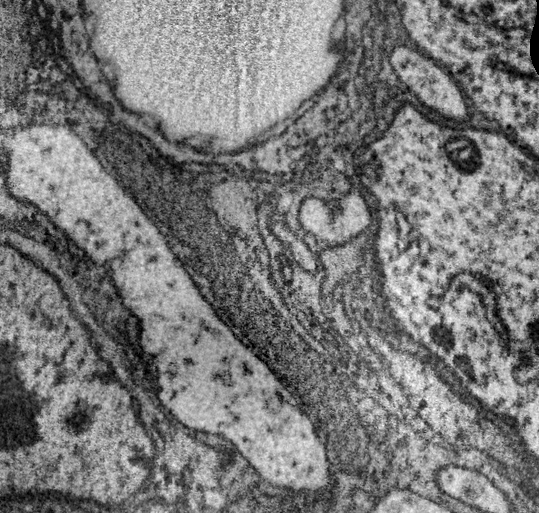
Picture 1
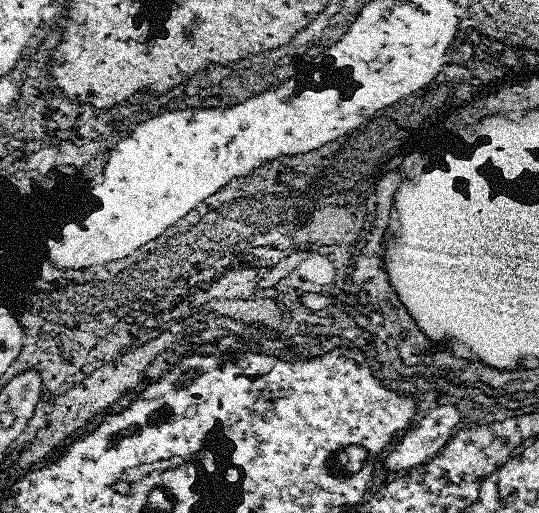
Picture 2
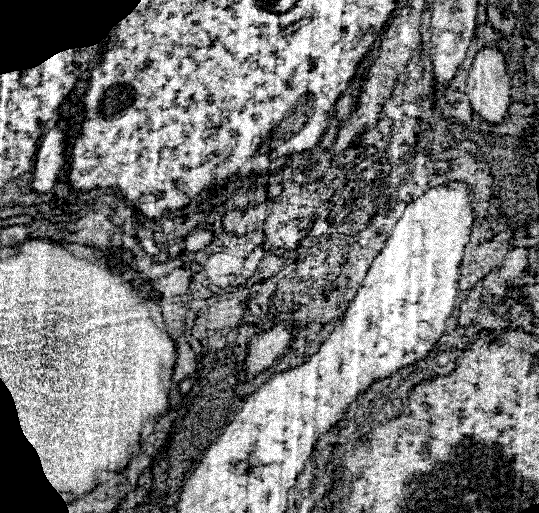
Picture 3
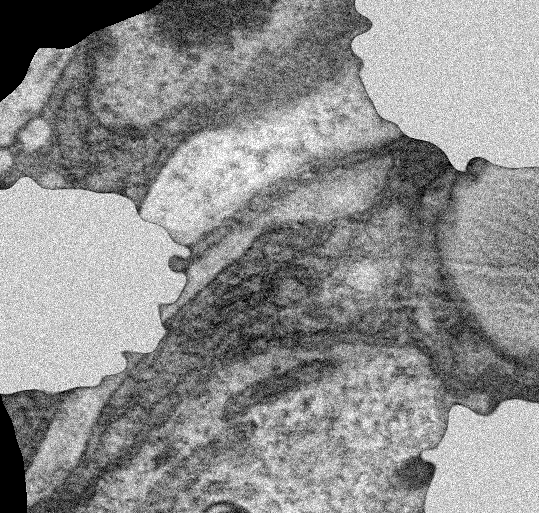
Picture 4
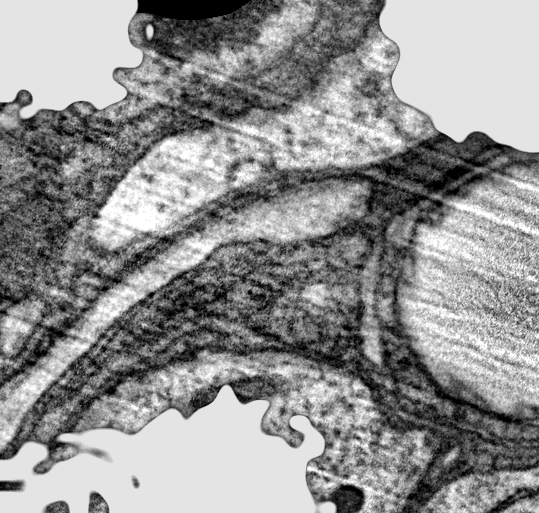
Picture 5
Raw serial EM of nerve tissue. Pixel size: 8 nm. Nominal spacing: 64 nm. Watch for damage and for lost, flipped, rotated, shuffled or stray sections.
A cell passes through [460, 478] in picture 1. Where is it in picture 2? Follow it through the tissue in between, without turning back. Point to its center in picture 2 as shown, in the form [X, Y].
[9, 416]

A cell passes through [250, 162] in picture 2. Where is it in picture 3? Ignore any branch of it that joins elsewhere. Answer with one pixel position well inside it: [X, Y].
[230, 512]

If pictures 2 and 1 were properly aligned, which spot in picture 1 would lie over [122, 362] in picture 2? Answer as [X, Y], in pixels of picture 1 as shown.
[398, 385]

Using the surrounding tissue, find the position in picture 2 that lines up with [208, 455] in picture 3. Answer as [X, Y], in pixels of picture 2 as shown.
[401, 95]

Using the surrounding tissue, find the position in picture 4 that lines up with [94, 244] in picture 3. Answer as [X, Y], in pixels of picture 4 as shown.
[477, 346]

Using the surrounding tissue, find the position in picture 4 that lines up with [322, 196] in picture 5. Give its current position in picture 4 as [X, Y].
[355, 172]

